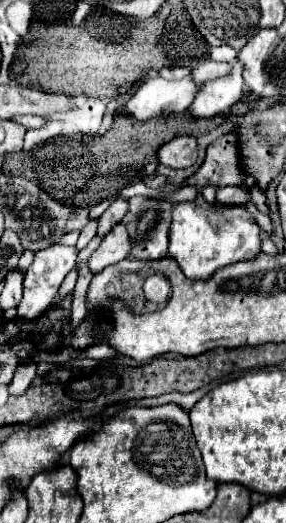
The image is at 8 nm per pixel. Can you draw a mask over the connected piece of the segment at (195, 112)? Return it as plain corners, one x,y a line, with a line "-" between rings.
237,59
229,75
201,83
193,103
189,105
189,117
203,119
203,117
223,115
243,95
241,75
243,75
243,63

